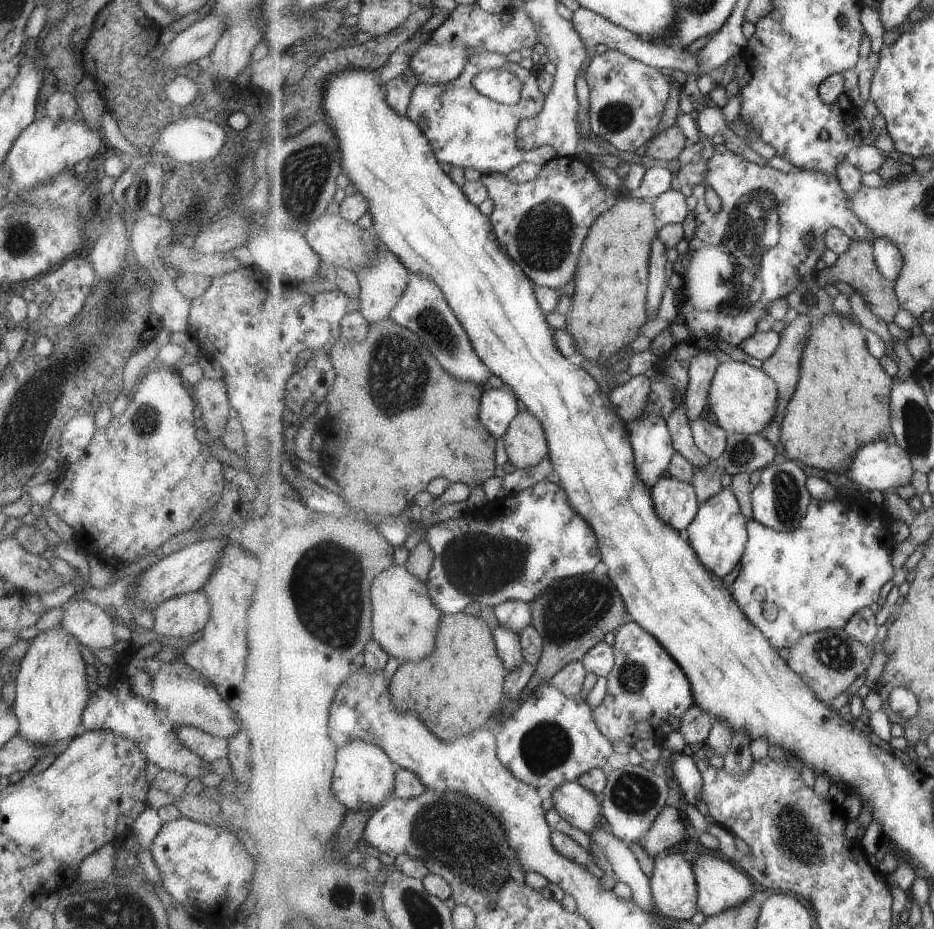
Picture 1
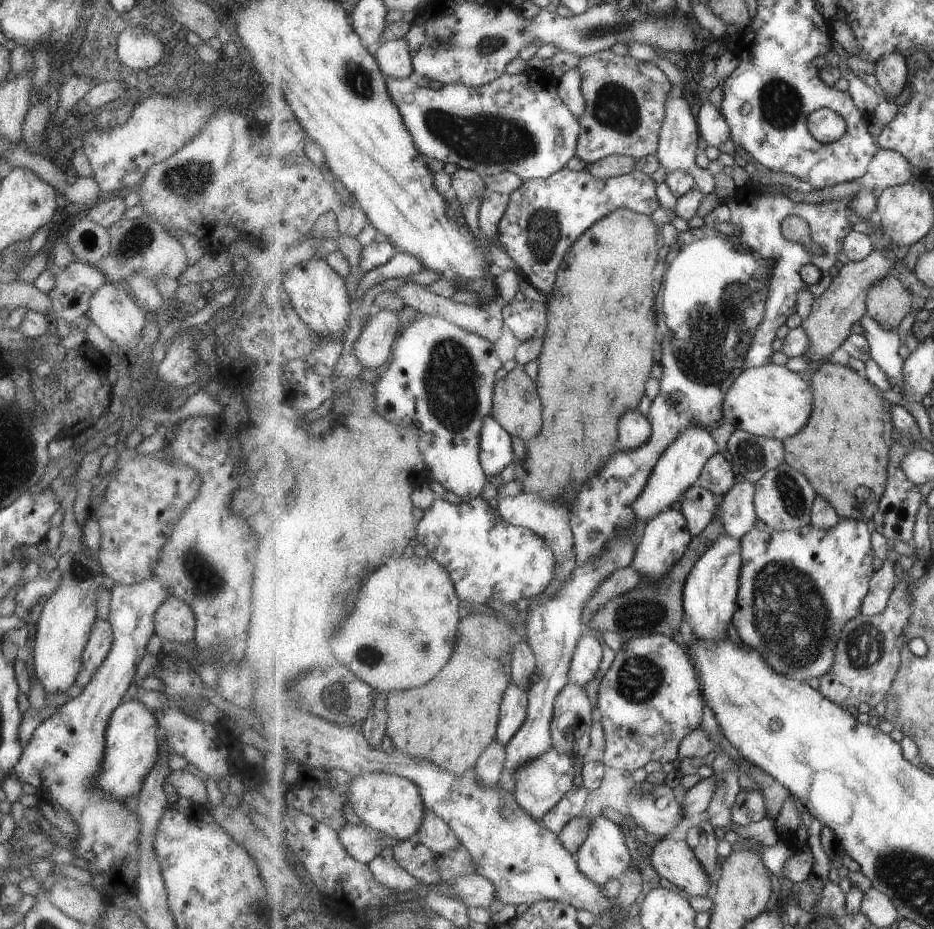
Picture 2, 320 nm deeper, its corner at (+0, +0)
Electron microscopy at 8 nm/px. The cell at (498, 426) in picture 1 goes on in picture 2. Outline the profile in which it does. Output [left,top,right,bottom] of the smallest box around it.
[479,415,515,480]

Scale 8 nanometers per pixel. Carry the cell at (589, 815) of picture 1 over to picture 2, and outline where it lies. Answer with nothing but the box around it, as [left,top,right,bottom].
[575,814,631,886]

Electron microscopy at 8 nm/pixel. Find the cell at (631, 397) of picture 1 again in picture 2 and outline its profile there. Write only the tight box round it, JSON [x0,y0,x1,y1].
[617,412,653,450]

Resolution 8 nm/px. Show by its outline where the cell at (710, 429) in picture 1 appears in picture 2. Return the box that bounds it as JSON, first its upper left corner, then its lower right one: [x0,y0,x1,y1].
[697,454,737,497]

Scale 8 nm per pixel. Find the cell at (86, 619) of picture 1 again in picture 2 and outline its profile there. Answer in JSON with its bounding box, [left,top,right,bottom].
[75,620,113,689]

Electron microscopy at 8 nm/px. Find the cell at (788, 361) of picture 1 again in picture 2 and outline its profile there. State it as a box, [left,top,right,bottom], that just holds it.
[803,246,902,362]

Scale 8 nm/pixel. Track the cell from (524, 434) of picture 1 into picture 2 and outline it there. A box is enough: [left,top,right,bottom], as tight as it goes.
[493,367,543,444]

